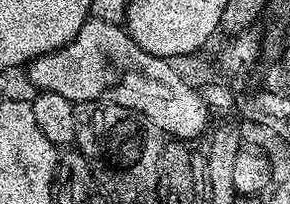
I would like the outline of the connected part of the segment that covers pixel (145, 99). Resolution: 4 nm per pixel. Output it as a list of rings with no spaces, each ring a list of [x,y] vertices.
[[[95,18],[88,19],[82,26],[82,30],[78,30],[76,37],[70,42],[66,42],[66,46],[62,46],[50,54],[42,54],[37,60],[33,60],[27,65],[26,71],[28,71],[29,82],[34,86],[33,89],[62,94],[62,98],[73,102],[99,100],[106,104],[126,106],[126,110],[134,110],[138,114],[150,118],[150,122],[154,122],[154,126],[159,128],[161,133],[178,140],[192,142],[195,136],[203,134],[204,127],[208,124],[210,107],[201,93],[196,88],[192,89],[184,81],[185,77],[176,72],[165,57],[143,52],[127,31],[114,22]]]

